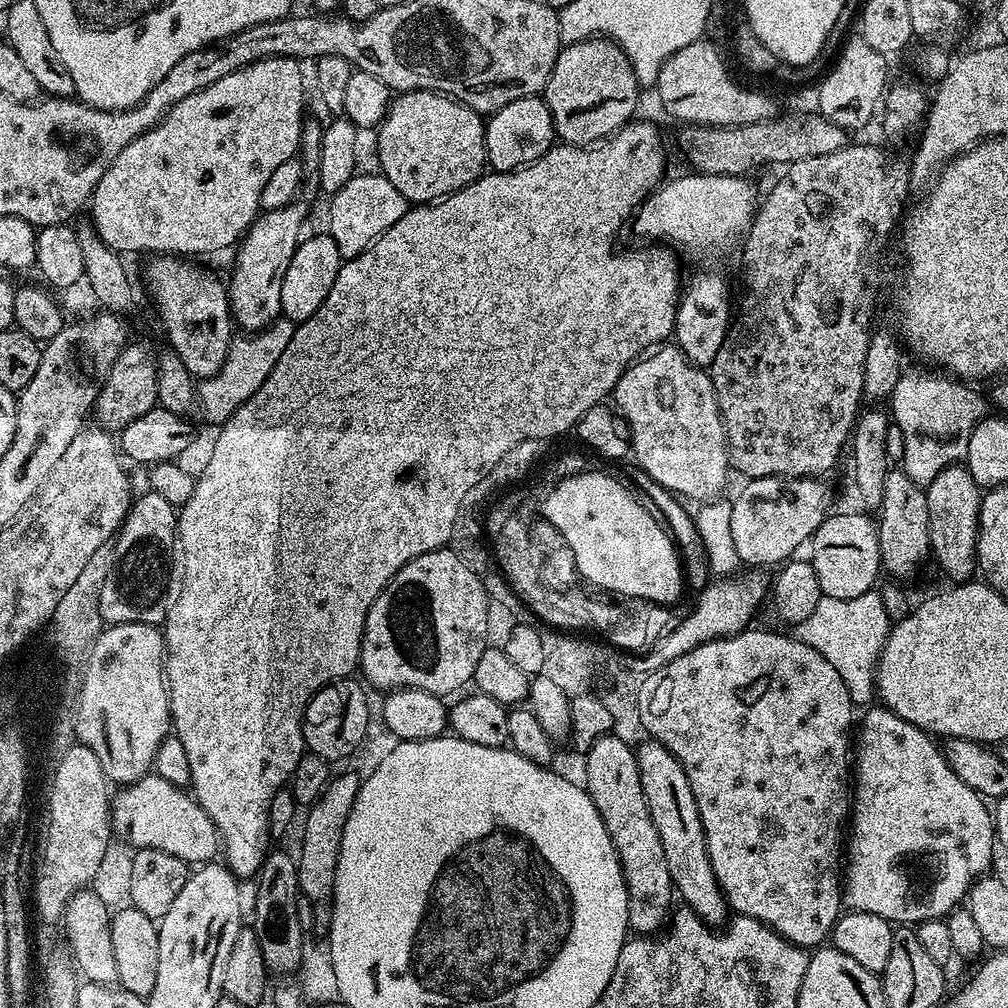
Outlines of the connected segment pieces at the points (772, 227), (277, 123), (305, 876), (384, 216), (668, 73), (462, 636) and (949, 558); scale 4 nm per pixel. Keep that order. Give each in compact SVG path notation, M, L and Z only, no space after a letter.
M850 142L842 150L838 150L834 154L822 154L821 156L811 156L810 158L802 158L801 160L793 160L791 164L783 169L784 177L773 186L768 192L768 197L759 201L756 209L756 215L752 218L752 226L748 229L742 240L742 248L744 244L744 253L740 256L740 264L744 267L744 293L740 296L740 309L735 309L734 315L731 317L728 333L722 342L718 354L714 354L714 362L710 365L710 375L712 385L714 386L714 394L718 398L718 410L720 417L724 423L724 433L726 434L726 442L728 443L728 462L733 469L736 468L744 475L744 478L757 480L758 478L766 478L767 476L783 476L786 480L807 480L809 478L820 478L828 472L840 460L840 455L845 455L846 445L849 443L852 435L852 428L856 425L856 417L861 411L862 397L864 396L864 363L866 362L866 350L868 349L868 341L870 339L870 329L872 324L872 310L876 306L876 255L884 248L884 243L888 240L888 235L892 232L892 227L896 224L896 219L900 216L900 207L904 204L904 195L910 192L910 172L900 160L896 160L893 164L888 164L888 160L884 157L884 152L880 148L875 148L872 144L856 144Z
M272 56L269 60L259 60L242 70L234 70L234 74L226 74L226 78L218 78L214 86L206 86L201 92L190 94L190 98L182 98L178 106L171 108L164 116L164 121L156 127L146 130L102 174L98 186L92 191L90 223L95 228L97 236L110 250L126 254L126 252L148 252L147 254L163 254L165 256L179 256L181 258L200 258L207 252L220 252L223 248L231 249L240 237L248 231L249 226L256 221L262 209L260 199L262 189L274 169L282 166L282 162L293 159L300 151L300 135L306 123L304 117L304 72L301 61L290 56Z
M352 772L341 776L333 775L324 793L307 809L308 817L304 820L304 837L300 840L300 852L296 861L298 870L299 893L310 898L313 925L320 930L327 930L332 925L332 899L334 898L334 878L338 870L338 850L342 850L342 834L346 830L346 818L358 798L361 777Z
M361 172L352 176L350 182L346 182L346 186L333 194L327 203L326 232L334 238L344 260L353 260L358 254L369 251L376 239L390 230L390 226L394 226L394 222L398 222L398 218L402 218L402 214L406 214L410 207L408 200L402 198L400 191L395 188L394 182L374 172Z
M701 38L690 42L690 46L682 46L682 50L666 58L666 62L660 67L654 91L660 95L665 110L674 119L680 120L681 125L707 124L713 128L736 128L740 124L759 124L762 120L775 117L777 115L775 102L764 92L751 92L748 88L739 88L732 81L732 76L728 73L719 50L714 45L707 44L706 41L707 39Z
M448 546L424 552L406 562L406 566L402 566L402 570L390 578L378 598L374 598L366 614L358 665L359 671L364 671L363 679L383 690L417 688L441 698L447 697L447 692L459 693L463 684L472 684L474 666L478 666L478 658L482 658L489 643L488 608L490 601L483 579L471 571Z
M963 463L951 464L946 470L934 478L934 482L926 485L926 506L930 514L930 556L936 564L949 576L952 582L968 582L977 575L976 563L976 539L978 538L978 526L980 525L980 501L982 489L976 485L974 478L968 473Z

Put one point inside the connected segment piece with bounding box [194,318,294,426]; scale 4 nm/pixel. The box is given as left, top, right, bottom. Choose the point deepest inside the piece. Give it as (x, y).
(248, 363)

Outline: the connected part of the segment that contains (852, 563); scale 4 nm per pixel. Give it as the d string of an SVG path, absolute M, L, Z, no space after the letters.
M860 512L829 514L818 526L810 541L810 563L818 574L818 586L830 598L858 598L858 594L873 591L875 582L882 576L878 528L868 516Z

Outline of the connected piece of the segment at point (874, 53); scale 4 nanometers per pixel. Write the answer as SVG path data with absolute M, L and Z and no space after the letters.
M858 34L849 35L834 63L819 81L820 89L816 92L819 115L834 122L834 126L842 126L849 134L856 134L859 128L866 127L872 115L875 112L877 115L889 87L888 64L889 57L878 50L870 50L870 45Z

